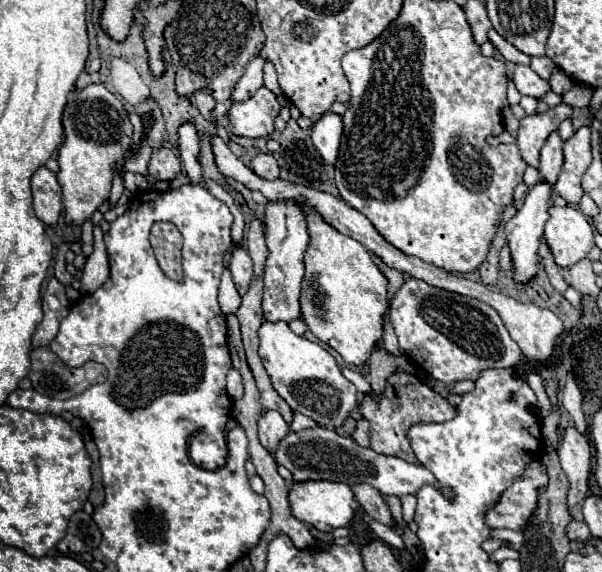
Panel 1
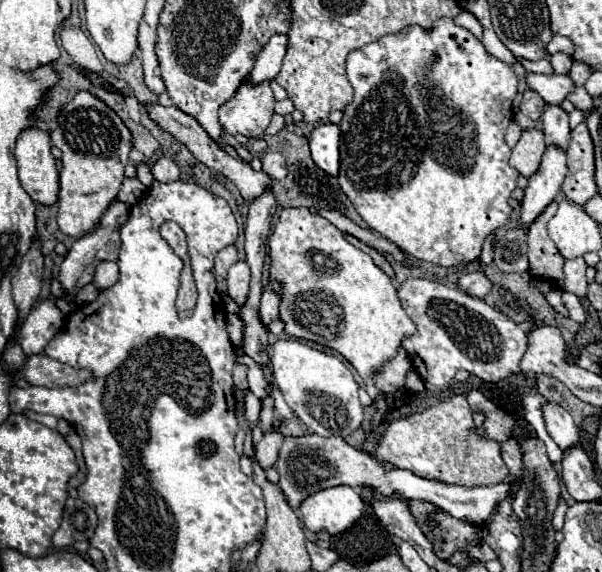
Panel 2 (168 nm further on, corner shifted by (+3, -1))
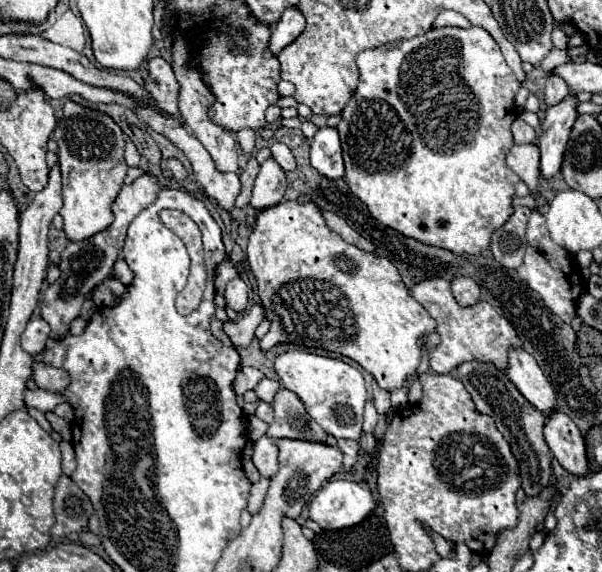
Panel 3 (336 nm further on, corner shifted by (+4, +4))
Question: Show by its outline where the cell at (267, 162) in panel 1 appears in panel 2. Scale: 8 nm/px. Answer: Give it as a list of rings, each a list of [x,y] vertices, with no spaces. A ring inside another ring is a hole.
[[[266,152],[262,156],[262,164],[264,164],[264,172],[272,178],[272,180],[282,180],[288,170],[286,170],[286,160],[280,152]]]

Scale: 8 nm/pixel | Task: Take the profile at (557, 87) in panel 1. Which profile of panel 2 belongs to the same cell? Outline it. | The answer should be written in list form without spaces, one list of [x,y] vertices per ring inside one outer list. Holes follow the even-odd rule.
[[[558,52],[558,54],[552,54],[550,56],[550,62],[554,66],[554,72],[556,74],[568,74],[570,72],[570,66],[572,66],[572,58],[564,52]]]

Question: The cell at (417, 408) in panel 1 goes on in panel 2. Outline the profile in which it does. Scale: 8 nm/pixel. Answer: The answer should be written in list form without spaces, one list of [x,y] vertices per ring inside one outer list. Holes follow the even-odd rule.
[[[454,396],[442,402],[442,406],[430,406],[424,412],[392,420],[378,442],[376,458],[394,468],[410,470],[420,478],[440,480],[446,484],[468,484],[468,488],[498,484],[508,474],[500,456],[500,442],[476,436],[476,426],[464,396]]]

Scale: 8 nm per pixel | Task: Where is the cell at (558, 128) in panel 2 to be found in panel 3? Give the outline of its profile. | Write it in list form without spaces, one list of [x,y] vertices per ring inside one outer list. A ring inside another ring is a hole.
[[[549,75],[547,85],[545,85],[545,103],[547,103],[547,107],[559,105],[567,95],[569,95],[569,87],[563,83],[563,79],[559,79],[555,75]]]

